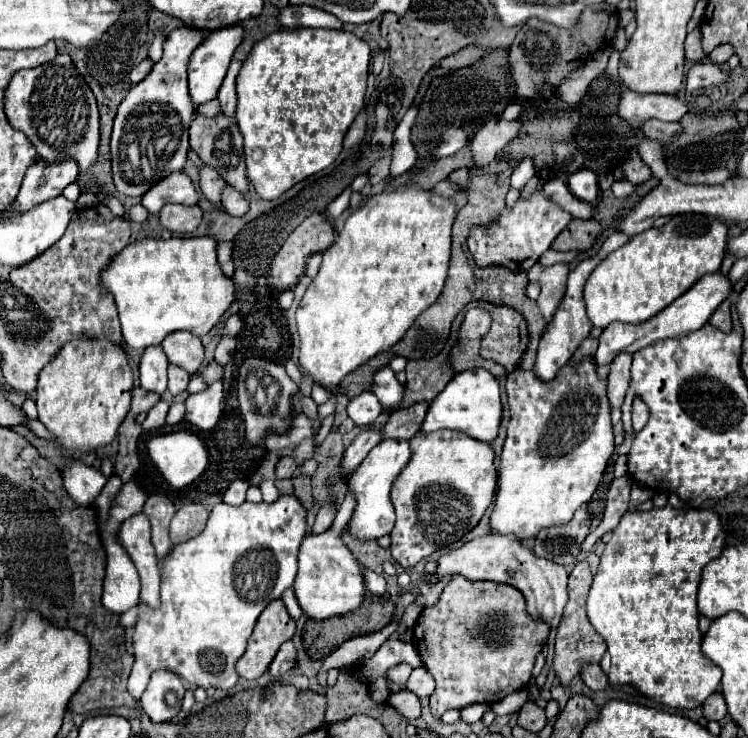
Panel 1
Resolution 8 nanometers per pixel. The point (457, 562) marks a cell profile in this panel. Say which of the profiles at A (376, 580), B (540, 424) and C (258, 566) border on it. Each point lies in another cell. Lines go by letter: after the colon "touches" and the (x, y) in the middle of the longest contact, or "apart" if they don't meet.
A: apart
B: touches (506, 535)
C: apart

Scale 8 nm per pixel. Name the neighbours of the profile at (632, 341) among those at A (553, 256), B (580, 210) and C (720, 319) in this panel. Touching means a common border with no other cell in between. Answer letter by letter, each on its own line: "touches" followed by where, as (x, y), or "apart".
A: apart
B: apart
C: touches (715, 308)

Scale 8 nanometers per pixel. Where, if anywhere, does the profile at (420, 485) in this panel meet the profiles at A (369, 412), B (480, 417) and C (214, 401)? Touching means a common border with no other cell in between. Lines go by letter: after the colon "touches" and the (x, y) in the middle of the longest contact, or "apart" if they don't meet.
A: apart
B: touches (456, 430)
C: apart

